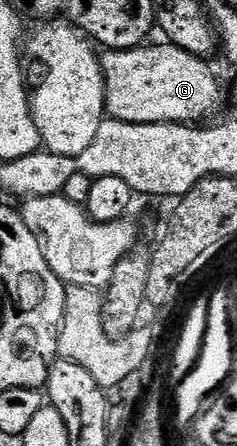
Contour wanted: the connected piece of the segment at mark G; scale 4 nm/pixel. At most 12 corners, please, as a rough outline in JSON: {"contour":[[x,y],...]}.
{"contour":[[167,42],[100,56],[114,120],[195,125],[220,104],[207,59]]}

